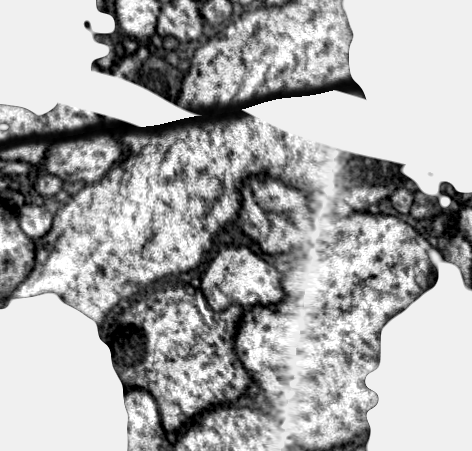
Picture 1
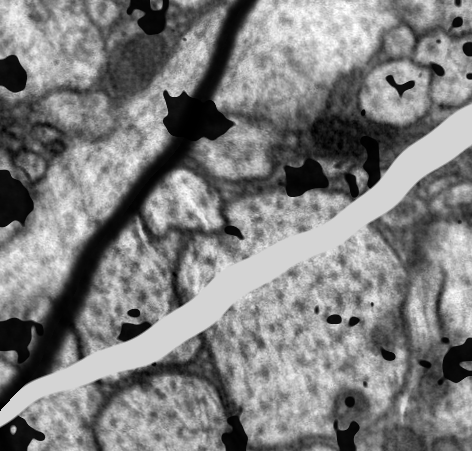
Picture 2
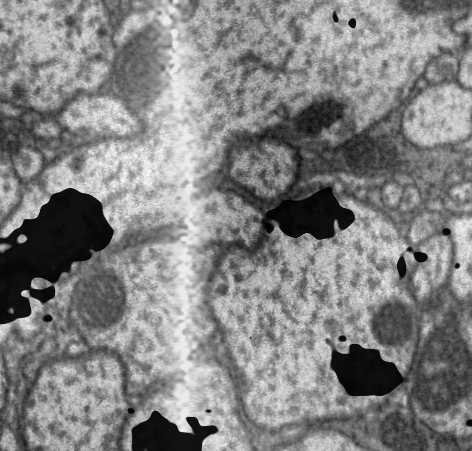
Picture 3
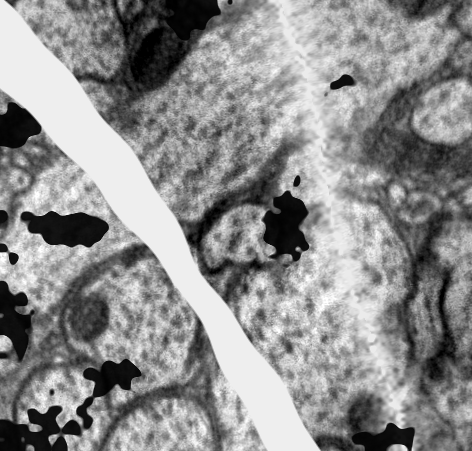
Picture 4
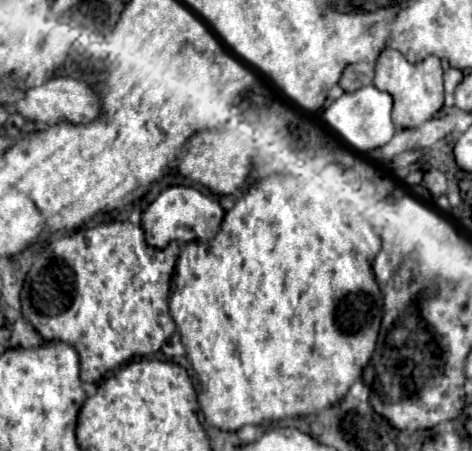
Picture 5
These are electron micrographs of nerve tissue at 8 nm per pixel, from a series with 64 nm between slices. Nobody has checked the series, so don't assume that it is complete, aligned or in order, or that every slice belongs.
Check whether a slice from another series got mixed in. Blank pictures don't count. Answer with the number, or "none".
none

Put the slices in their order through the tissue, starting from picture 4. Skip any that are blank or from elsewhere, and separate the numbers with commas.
4, 2, 1, 3, 5

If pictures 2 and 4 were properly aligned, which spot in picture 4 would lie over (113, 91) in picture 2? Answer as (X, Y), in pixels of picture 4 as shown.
(134, 84)

